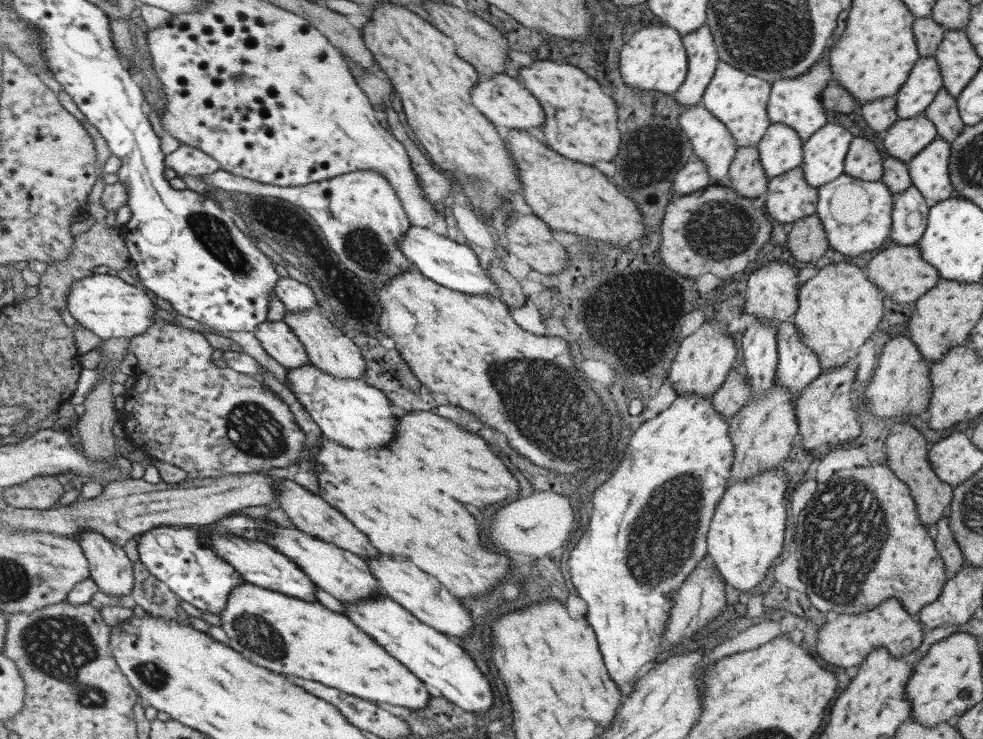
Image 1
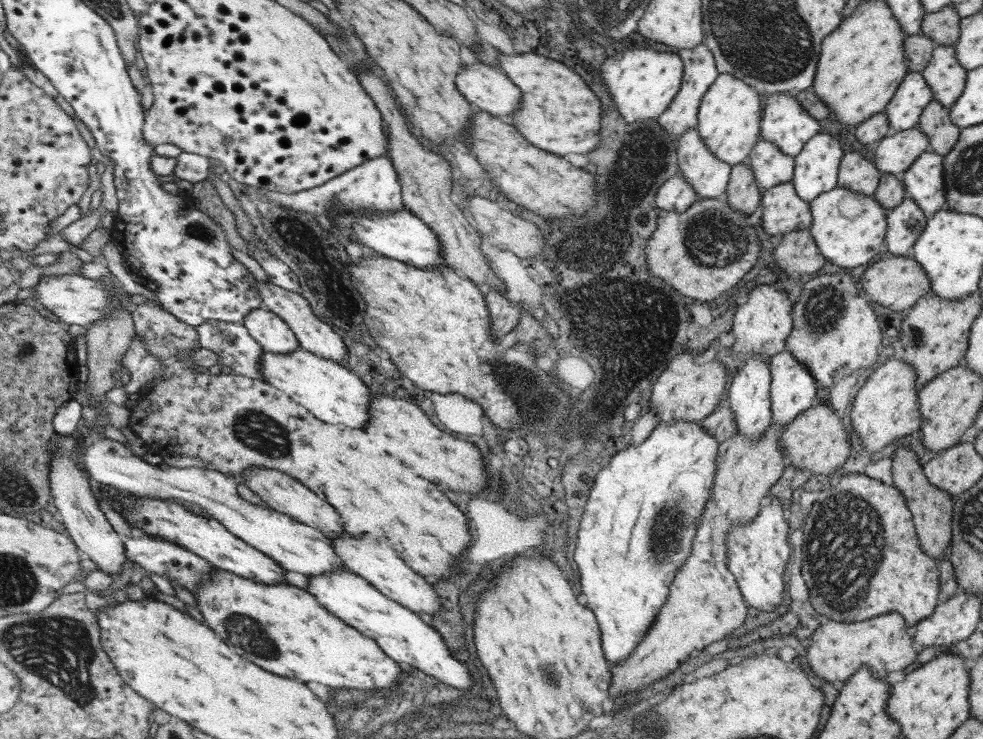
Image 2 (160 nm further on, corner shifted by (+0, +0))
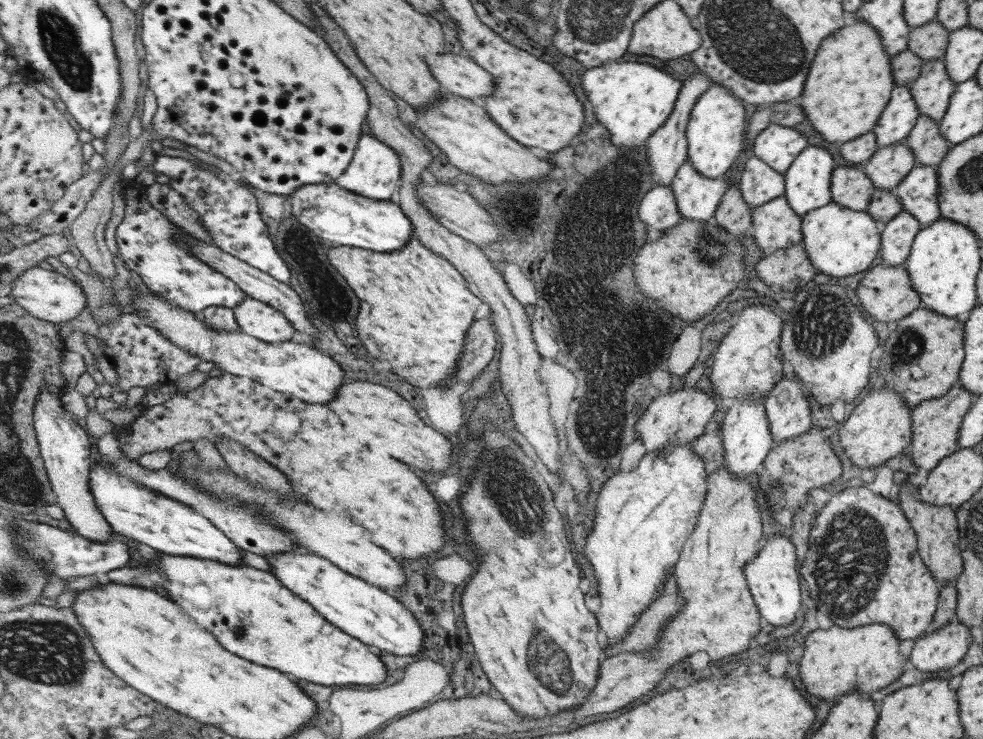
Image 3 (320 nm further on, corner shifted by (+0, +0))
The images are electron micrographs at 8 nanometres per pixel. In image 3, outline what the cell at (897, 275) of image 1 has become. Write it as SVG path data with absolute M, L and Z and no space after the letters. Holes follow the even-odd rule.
M903 264L898 266L875 266L869 272L865 272L854 290L859 304L863 307L865 314L871 318L894 325L898 320L907 316L911 311L921 308L918 294L911 288L910 276L904 269Z

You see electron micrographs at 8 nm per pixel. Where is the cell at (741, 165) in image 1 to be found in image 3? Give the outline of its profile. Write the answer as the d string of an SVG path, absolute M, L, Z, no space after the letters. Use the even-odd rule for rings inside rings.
M737 184L727 187L718 208L715 211L715 222L731 236L744 238L747 226L750 225L750 214L753 208L742 199Z

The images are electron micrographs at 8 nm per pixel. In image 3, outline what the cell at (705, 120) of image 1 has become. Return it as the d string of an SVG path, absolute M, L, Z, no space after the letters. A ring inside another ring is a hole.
M687 158L671 185L682 218L706 222L727 190L727 179L703 176Z

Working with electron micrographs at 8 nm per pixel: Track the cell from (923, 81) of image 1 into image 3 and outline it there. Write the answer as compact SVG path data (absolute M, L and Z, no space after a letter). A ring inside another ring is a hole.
M910 86L894 87L871 130L876 138L876 146L889 146L905 139L918 116L915 101L911 99Z

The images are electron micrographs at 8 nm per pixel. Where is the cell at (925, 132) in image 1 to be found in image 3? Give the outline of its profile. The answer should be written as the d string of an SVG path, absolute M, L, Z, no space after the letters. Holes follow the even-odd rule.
M902 139L889 146L878 147L860 167L874 188L891 191L914 166L915 156Z

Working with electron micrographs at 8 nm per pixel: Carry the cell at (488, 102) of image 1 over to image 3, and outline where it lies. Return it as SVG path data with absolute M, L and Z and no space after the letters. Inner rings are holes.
M439 54L429 56L427 65L448 93L477 100L479 96L491 94L495 88L493 76L475 60L455 54Z

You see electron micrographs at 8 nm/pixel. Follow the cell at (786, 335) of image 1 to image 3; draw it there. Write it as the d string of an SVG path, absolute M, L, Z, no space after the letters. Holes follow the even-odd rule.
M784 366L777 384L764 399L771 438L775 443L803 434L811 425L809 405L802 384Z

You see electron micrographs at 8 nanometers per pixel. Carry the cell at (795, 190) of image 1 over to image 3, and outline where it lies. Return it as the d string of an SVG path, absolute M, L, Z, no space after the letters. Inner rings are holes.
M784 195L753 208L750 224L754 230L753 241L763 256L801 243L801 216L789 208Z

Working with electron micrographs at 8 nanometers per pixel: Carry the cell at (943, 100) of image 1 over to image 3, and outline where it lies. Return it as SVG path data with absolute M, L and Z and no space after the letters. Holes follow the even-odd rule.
M922 114L917 117L909 134L904 139L915 156L915 165L937 168L950 146L939 134L938 123Z

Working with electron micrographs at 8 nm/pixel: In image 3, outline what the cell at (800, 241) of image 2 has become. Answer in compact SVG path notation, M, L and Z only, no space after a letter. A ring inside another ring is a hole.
M802 243L761 256L754 266L754 271L763 284L789 292L809 282L816 273Z

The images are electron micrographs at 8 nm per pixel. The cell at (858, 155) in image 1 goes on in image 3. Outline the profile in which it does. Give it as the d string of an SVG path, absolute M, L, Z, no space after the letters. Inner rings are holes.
M838 166L830 176L830 202L849 210L865 210L874 191L860 166Z

